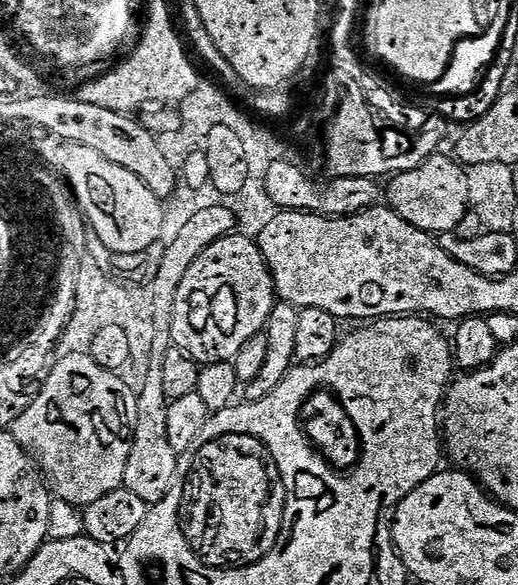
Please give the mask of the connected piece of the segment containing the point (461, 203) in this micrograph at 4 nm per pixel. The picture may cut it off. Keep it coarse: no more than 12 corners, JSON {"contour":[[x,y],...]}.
{"contour":[[429,159],[388,180],[387,203],[430,233],[471,207],[466,168]]}

